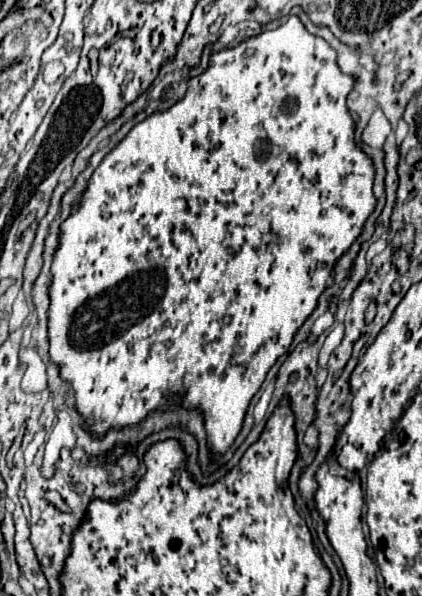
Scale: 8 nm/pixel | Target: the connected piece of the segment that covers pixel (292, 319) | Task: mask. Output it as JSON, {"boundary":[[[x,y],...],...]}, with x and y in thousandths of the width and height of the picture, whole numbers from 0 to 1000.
{"boundary":[[[687,27],[668,44],[507,91],[493,117],[445,138],[445,154],[431,168],[322,208],[223,285],[190,349],[175,349],[171,362],[147,376],[147,413],[123,440],[114,517],[118,604],[142,614],[142,631],[166,644],[185,691],[223,705],[209,718],[213,725],[246,732],[256,718],[327,711],[360,685],[389,681],[408,658],[436,658],[436,681],[474,685],[483,695],[498,755],[531,758],[555,742],[592,668],[611,658],[659,597],[682,587],[701,554],[749,517],[796,436],[848,399],[867,366],[886,352],[886,275],[844,245],[839,201],[820,181],[820,161],[834,144],[839,131],[806,121],[796,87],[773,67],[730,57],[711,34]]]}

